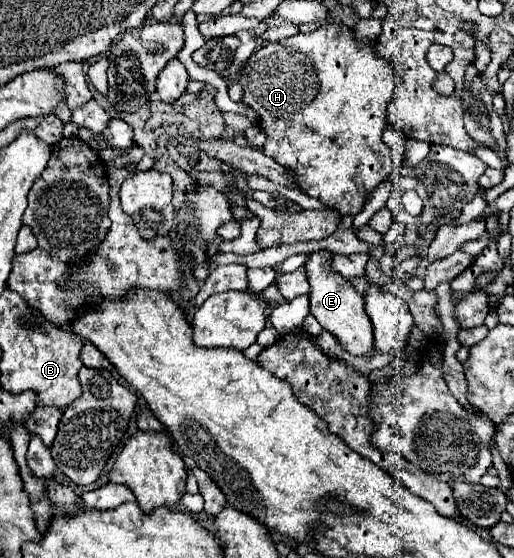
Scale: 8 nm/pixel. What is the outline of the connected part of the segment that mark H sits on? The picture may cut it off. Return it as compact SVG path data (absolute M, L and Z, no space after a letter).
M329 20L313 32L299 32L291 40L269 42L257 48L239 74L243 102L261 116L261 130L267 140L263 152L279 164L293 168L295 182L325 206L355 216L363 208L363 198L393 172L391 148L383 140L387 128L387 108L395 96L399 74L375 50L377 42L359 42L355 30L341 20Z

